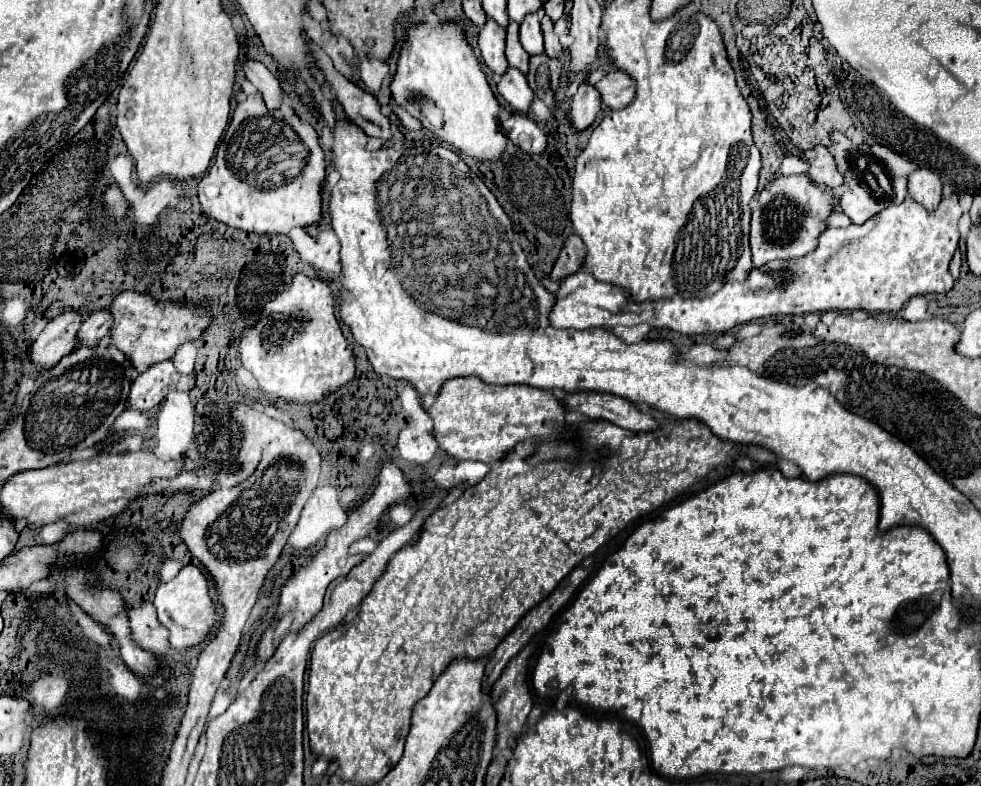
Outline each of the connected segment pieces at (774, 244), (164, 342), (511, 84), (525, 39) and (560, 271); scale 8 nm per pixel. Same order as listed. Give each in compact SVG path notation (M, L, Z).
M807 174L779 176L767 182L751 210L753 264L761 268L771 260L795 260L813 252L821 232L827 230L827 218L835 210L835 198Z
M121 292L111 304L111 314L115 320L111 330L111 344L127 354L137 372L145 372L151 364L169 360L179 346L201 338L213 320L211 308L207 304L191 306L171 298L157 300L149 294L139 292Z
M507 68L507 72L501 76L497 84L497 92L511 104L513 110L527 114L531 100L533 100L533 90L527 84L527 78L523 72L517 68Z
M537 12L527 14L525 20L521 22L519 40L521 40L521 46L529 54L543 54L545 52L545 48L543 48L543 34L541 34L541 26L539 26Z
M573 234L565 242L565 248L561 250L561 254L553 266L551 280L559 282L563 276L569 276L571 272L579 272L583 268L583 262L585 262L585 244L577 234Z

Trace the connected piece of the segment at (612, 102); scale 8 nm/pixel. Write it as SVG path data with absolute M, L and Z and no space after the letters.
M621 70L605 74L593 86L601 94L601 100L605 102L605 106L609 106L611 110L625 108L635 98L635 82L633 78L627 80L627 74Z

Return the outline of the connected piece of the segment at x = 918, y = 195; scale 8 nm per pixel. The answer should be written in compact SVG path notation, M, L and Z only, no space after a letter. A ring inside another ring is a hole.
M917 168L909 176L909 194L927 210L935 210L942 196L942 183L939 176L927 168Z

